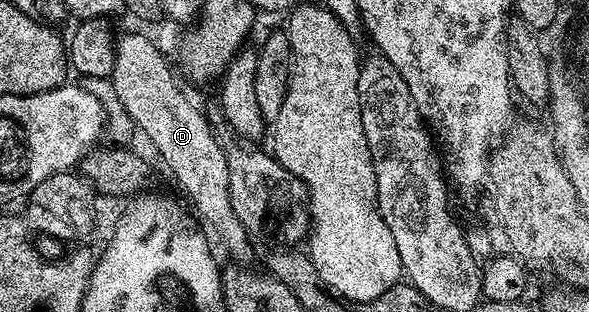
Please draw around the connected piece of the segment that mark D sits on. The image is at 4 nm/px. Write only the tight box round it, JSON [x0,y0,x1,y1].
[111,32,253,265]

